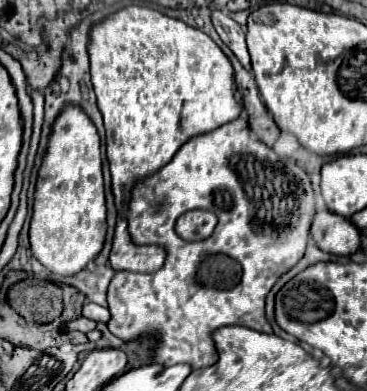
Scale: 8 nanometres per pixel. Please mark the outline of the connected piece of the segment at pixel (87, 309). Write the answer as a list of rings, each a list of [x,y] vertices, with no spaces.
[[[91,302],[83,306],[83,316],[91,318],[91,320],[95,320],[95,322],[103,323],[109,322],[109,318],[111,318],[108,308],[101,308],[101,306],[91,304]]]

